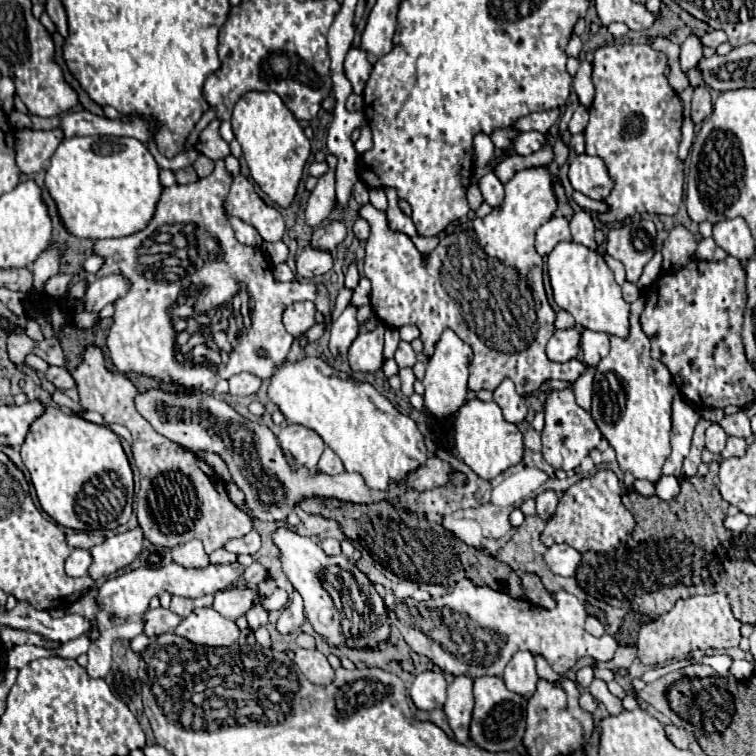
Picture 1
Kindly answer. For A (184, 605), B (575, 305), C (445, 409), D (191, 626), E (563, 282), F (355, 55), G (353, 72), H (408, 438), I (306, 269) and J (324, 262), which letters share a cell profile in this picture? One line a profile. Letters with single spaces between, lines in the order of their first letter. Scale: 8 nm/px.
A
B E
C
D
F G
H
I J

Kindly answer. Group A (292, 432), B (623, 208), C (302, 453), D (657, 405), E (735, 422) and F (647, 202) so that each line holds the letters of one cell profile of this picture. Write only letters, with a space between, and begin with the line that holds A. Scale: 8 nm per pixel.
A C
B F
D
E

